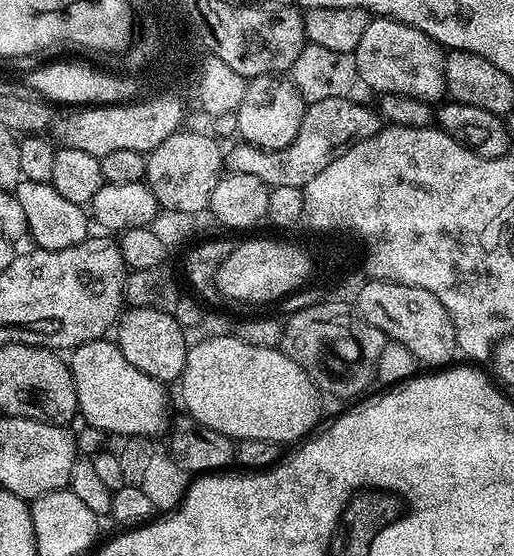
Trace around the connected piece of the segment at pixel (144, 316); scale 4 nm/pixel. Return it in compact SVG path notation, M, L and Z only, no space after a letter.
M128 308L121 315L114 330L114 343L126 354L126 362L142 374L159 380L168 386L170 382L179 381L182 370L186 366L189 341L184 341L186 330L175 320L173 313L163 312L157 308Z

